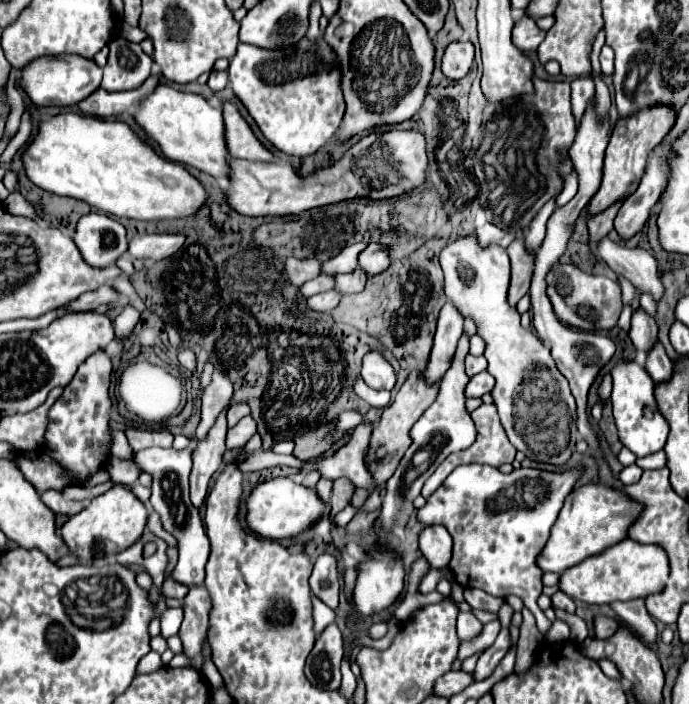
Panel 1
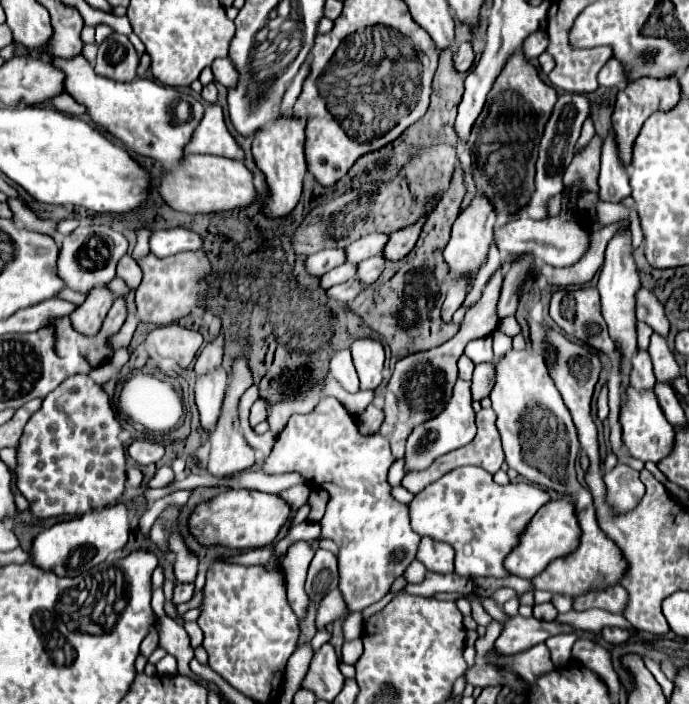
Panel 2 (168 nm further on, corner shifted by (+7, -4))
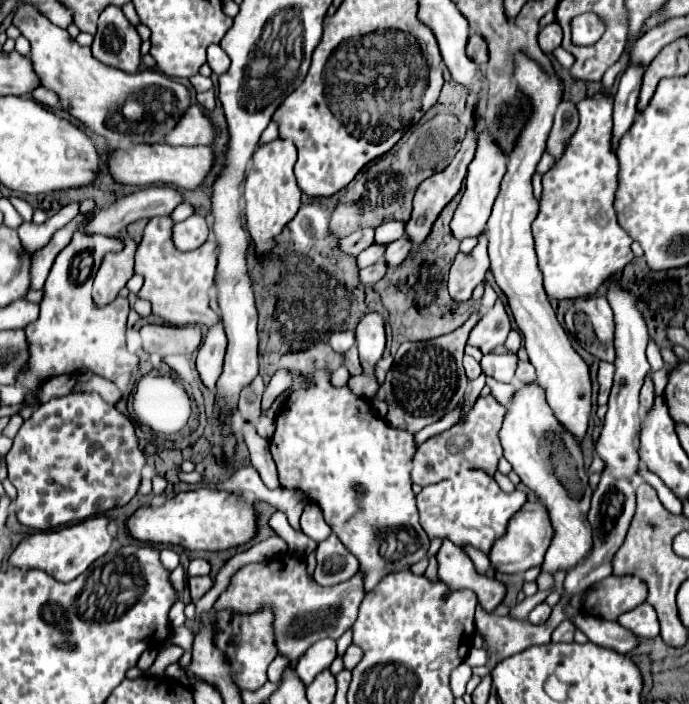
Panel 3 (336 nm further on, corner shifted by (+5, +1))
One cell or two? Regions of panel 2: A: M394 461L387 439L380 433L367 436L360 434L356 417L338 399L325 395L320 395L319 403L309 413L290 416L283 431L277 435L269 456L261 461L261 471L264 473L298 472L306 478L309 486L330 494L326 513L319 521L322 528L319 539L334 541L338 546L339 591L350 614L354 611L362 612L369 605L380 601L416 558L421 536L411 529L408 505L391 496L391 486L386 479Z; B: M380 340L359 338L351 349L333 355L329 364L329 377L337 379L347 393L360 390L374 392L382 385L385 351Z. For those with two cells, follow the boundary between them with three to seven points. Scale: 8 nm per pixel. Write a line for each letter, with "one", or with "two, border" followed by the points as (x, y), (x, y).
A: one
B: two, border (349, 349), (355, 369), (360, 389)

